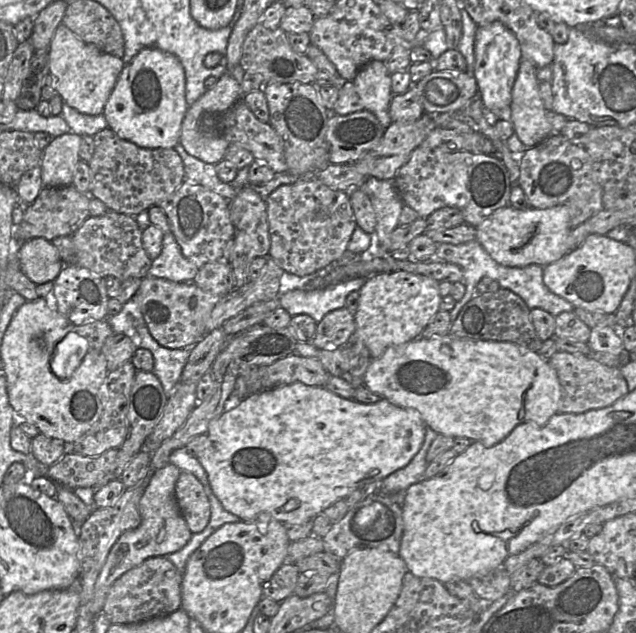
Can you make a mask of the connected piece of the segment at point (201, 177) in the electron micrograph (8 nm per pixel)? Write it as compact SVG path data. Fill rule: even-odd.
M181 143L174 147L180 155L184 164L184 177L186 181L193 184L200 184L227 200L233 199L241 188L234 188L230 183L220 180L216 173L216 164L206 163L190 155Z

